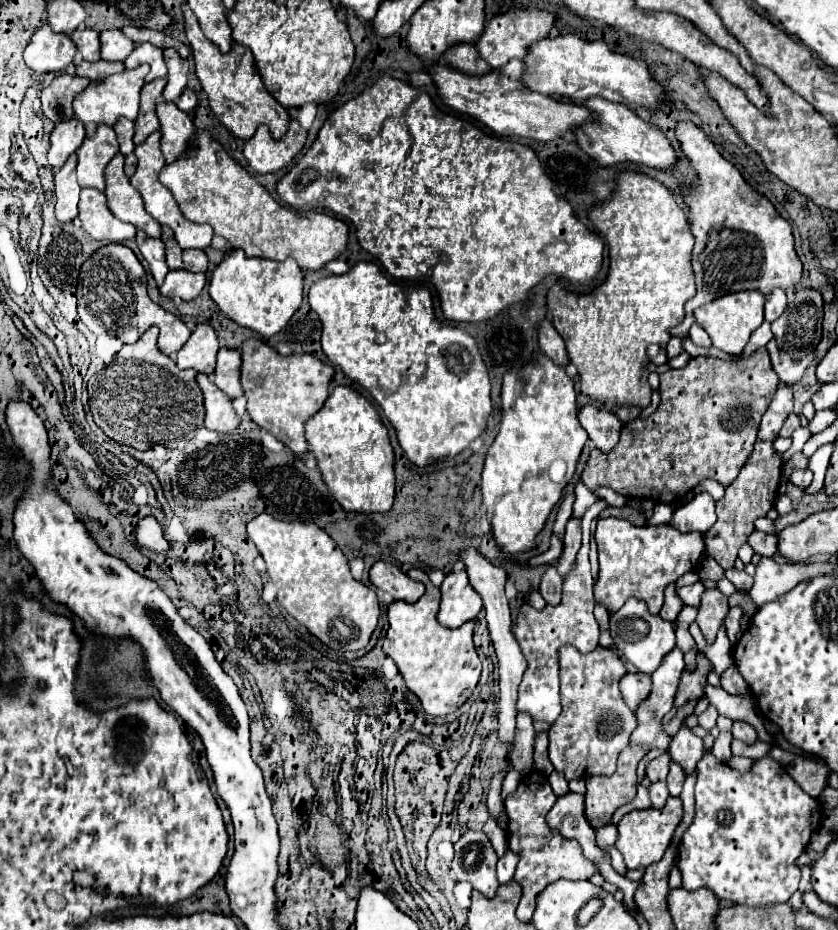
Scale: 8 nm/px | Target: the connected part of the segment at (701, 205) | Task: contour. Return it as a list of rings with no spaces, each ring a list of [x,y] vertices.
[[[678,122],[674,130],[682,152],[696,174],[696,180],[682,194],[682,202],[690,212],[690,230],[696,238],[692,250],[696,296],[686,302],[684,322],[670,328],[672,338],[686,336],[694,324],[694,310],[720,296],[742,290],[770,294],[774,288],[794,288],[802,278],[802,262],[794,250],[792,228],[776,212],[772,202],[758,194],[742,174],[720,156],[694,122]]]

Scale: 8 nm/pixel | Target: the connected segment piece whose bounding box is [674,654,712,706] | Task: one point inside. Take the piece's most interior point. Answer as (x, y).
(690, 688)

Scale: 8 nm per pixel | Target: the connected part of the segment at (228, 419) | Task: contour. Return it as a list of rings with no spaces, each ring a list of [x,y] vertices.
[[[198,374],[196,380],[200,380],[198,386],[204,392],[206,428],[216,432],[230,432],[238,428],[240,418],[232,408],[232,400],[220,388],[216,388],[216,384],[206,374]]]

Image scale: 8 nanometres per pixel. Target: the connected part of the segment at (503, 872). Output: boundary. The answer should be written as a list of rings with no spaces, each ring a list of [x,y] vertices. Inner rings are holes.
[[[510,848],[506,850],[506,854],[498,860],[498,880],[500,884],[508,882],[512,876],[514,876],[514,870],[516,870],[516,864],[518,864],[520,856],[516,852],[512,852]]]

